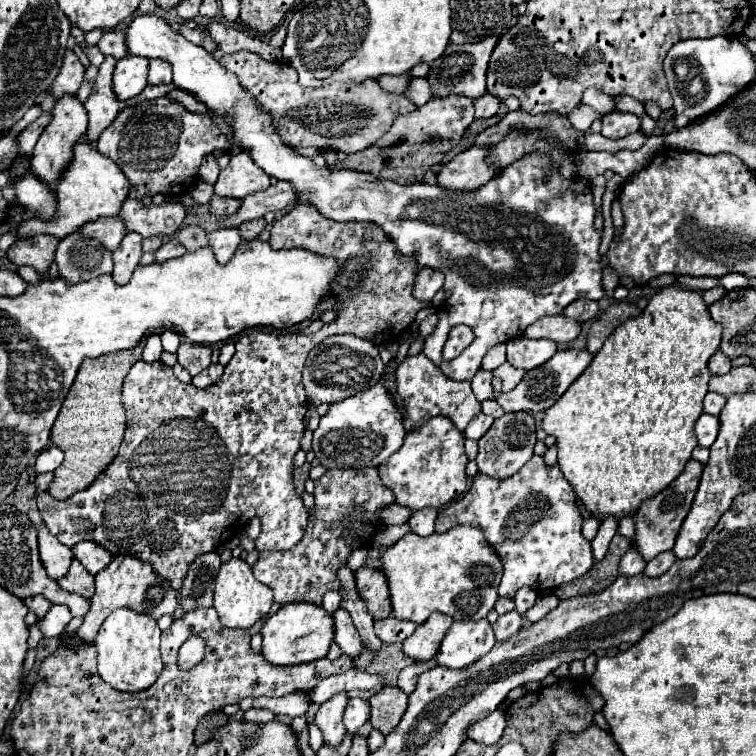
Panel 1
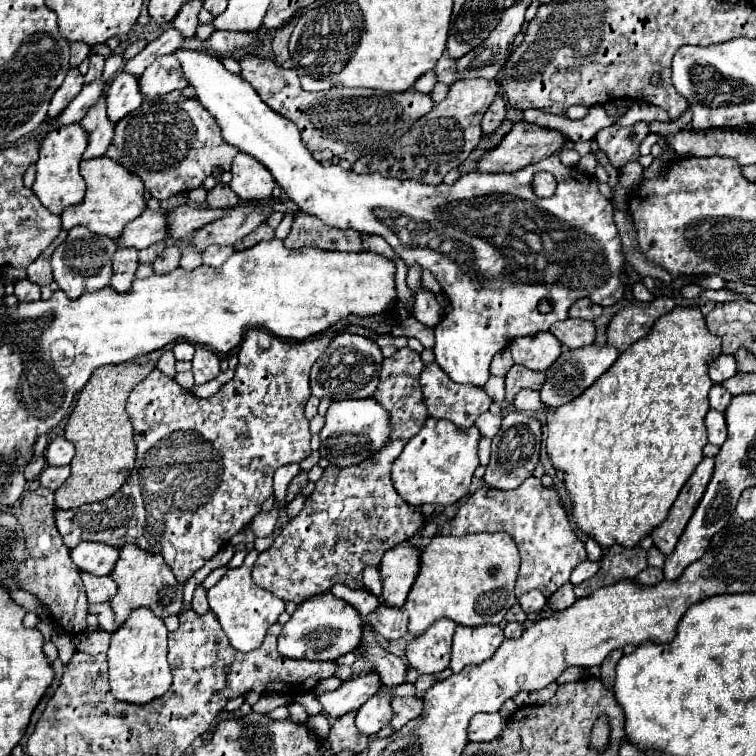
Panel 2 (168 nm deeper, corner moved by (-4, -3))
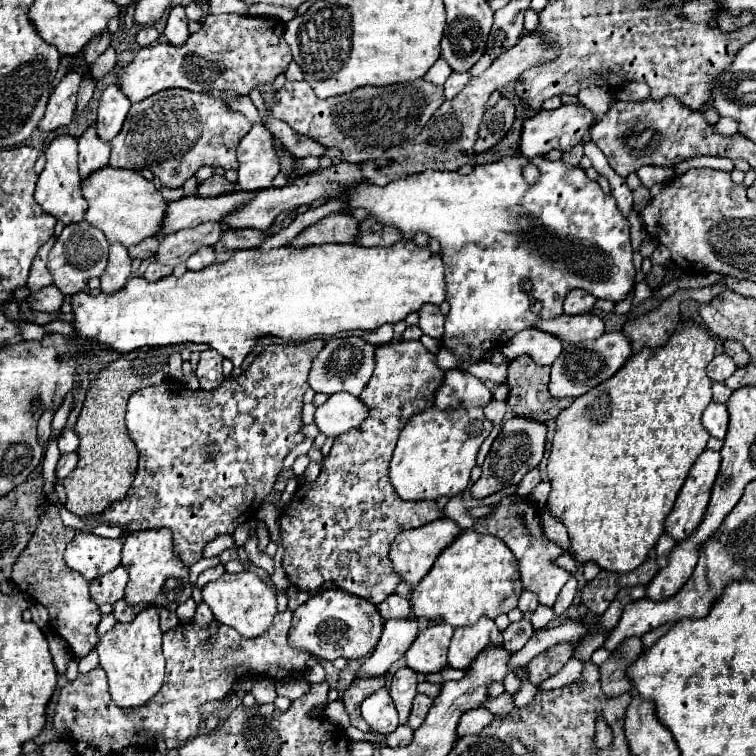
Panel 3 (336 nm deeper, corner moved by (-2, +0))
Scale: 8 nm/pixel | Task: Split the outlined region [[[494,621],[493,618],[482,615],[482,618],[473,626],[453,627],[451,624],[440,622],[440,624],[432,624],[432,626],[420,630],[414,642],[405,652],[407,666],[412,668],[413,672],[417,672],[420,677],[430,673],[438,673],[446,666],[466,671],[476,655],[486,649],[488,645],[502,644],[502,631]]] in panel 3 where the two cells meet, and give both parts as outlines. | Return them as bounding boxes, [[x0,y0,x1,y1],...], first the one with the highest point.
[[447,615,503,671],[405,622,454,677]]

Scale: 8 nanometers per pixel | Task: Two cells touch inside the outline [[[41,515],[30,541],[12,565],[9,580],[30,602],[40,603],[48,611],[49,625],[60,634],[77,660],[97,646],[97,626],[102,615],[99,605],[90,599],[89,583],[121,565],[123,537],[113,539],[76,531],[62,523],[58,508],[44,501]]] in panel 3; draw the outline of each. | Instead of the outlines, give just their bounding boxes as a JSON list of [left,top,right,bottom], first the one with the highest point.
[[9,500,102,660],[63,531,123,583]]

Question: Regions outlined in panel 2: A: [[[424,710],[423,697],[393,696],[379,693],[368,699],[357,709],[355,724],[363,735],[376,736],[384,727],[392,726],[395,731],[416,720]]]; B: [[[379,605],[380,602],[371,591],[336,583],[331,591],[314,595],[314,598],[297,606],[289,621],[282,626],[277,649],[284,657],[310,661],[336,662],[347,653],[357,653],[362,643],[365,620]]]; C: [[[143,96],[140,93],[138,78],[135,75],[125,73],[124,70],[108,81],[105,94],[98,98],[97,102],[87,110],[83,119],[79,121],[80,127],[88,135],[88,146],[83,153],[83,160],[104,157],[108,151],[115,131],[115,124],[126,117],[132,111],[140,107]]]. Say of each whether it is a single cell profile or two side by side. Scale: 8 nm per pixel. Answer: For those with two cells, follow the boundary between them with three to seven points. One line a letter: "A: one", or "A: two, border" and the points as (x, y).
A: two, border (392, 697), (390, 706), (393, 711), (393, 717), (389, 722), (390, 725)
B: two, border (330, 592), (338, 598), (344, 599), (364, 620)
C: two, border (104, 95), (107, 118), (114, 124)

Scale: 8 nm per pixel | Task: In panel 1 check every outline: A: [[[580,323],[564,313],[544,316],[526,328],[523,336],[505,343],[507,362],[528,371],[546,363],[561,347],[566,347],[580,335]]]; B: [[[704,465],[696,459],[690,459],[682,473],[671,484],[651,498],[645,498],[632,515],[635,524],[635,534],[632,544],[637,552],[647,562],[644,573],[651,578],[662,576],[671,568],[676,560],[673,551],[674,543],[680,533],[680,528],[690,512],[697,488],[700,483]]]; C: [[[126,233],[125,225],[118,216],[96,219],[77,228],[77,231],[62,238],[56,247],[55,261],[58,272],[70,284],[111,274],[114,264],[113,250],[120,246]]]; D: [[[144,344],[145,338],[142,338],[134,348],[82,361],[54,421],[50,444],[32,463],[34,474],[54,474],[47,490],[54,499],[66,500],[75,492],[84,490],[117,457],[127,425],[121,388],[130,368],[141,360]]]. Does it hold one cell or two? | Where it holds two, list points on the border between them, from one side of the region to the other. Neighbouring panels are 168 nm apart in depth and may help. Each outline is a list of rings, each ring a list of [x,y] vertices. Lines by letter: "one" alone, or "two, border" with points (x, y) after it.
A: two, border (523, 336), (551, 339), (560, 347)
B: two, border (672, 550), (662, 551), (647, 562)
C: two, border (76, 232), (97, 240), (112, 251)
D: two, border (50, 444), (55, 445), (63, 453), (61, 462), (52, 472)

